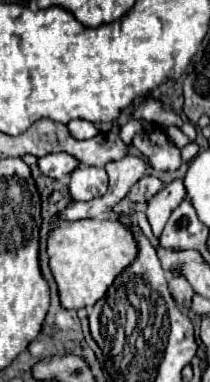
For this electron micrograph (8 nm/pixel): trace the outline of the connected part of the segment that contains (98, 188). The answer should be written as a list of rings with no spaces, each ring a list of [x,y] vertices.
[[[77,166],[69,176],[67,190],[69,190],[71,198],[77,200],[77,202],[101,198],[107,192],[107,172],[105,172],[105,168]]]

